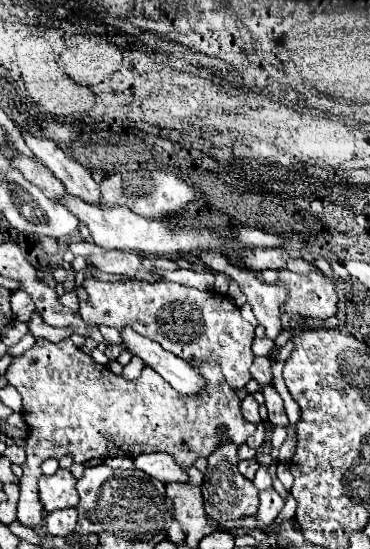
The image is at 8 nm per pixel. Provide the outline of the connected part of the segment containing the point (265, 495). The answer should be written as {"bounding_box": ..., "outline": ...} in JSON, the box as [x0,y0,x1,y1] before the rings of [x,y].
{"bounding_box":[222,488,284,530],"outline":[[[268,488],[260,492],[260,508],[254,518],[246,518],[238,522],[222,522],[222,524],[228,528],[258,528],[260,530],[268,526],[270,522],[274,522],[274,518],[280,514],[282,508],[284,508],[284,498],[274,488]]]}

